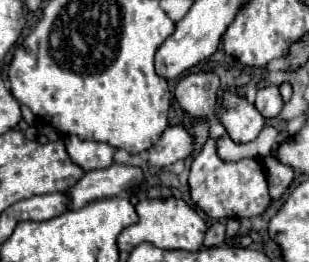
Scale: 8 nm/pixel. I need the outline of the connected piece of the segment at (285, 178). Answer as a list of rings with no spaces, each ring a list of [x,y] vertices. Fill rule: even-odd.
[[[269,154],[267,158],[263,158],[263,164],[265,164],[267,178],[269,178],[269,194],[273,200],[279,200],[285,188],[293,180],[293,168],[283,164],[275,154]]]

